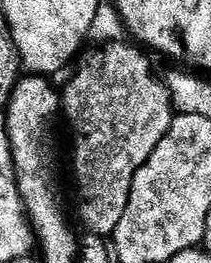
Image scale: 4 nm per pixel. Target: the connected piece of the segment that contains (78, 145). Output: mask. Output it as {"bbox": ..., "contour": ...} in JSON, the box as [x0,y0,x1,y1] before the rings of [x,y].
{"bbox":[60,42,175,237],"contour":[[[106,42],[102,51],[86,54],[85,64],[60,92],[63,119],[73,130],[77,215],[90,235],[112,237],[119,229],[119,221],[127,213],[135,173],[155,153],[155,145],[163,141],[175,118],[169,89],[159,75],[157,79],[149,64],[150,56],[140,46],[129,43]]]}

